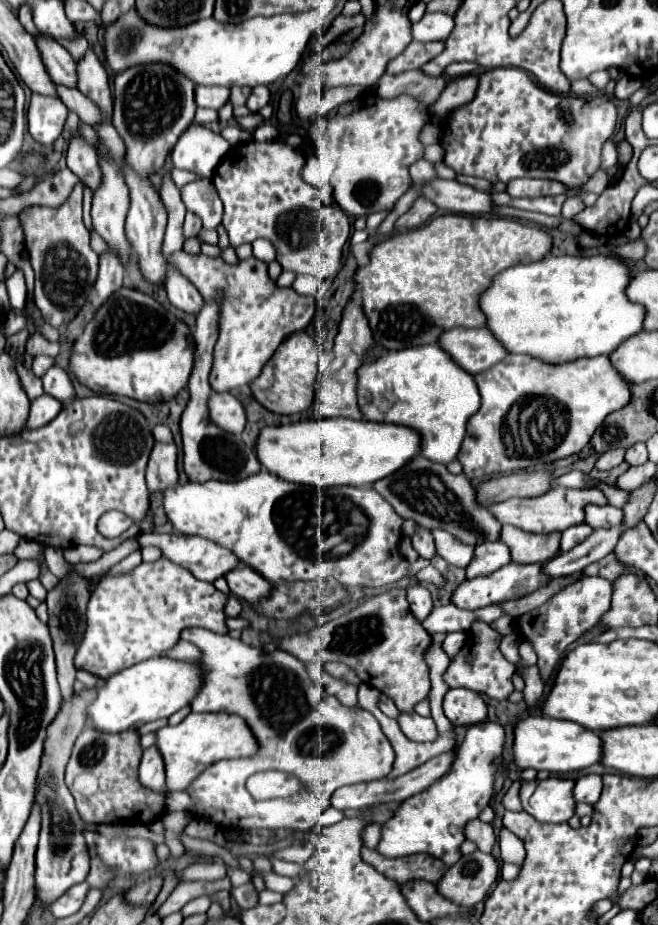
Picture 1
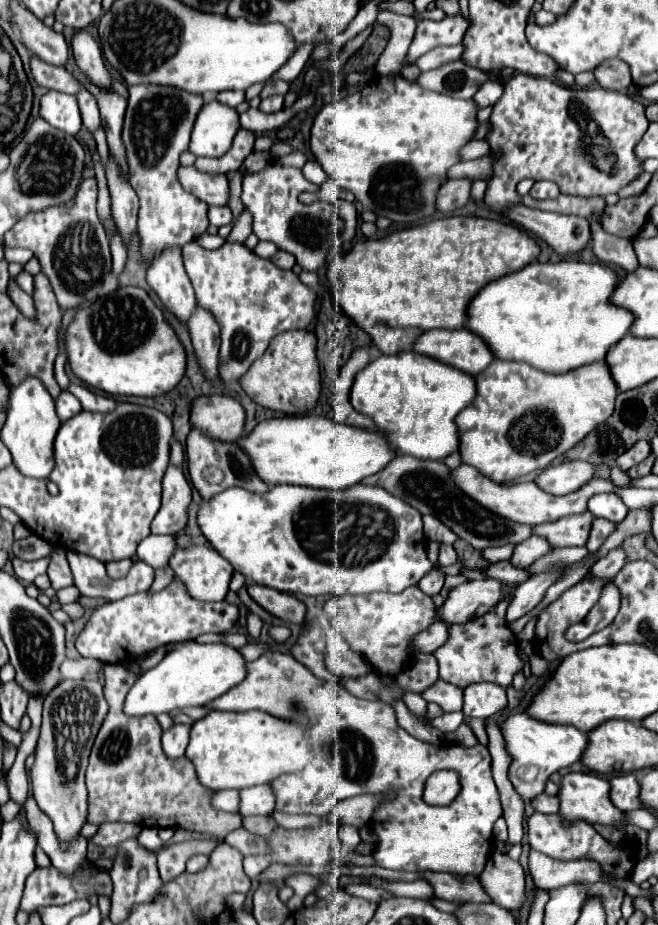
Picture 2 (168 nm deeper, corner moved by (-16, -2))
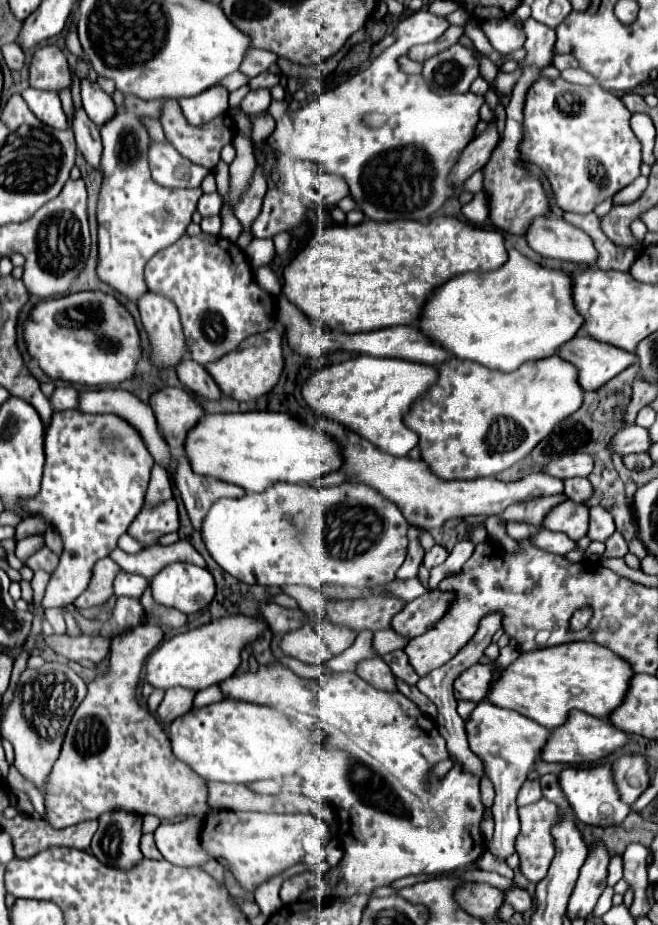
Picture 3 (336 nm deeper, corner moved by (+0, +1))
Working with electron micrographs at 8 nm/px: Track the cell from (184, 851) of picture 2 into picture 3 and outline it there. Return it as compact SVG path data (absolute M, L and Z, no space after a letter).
M146 833L142 837L142 845L140 847L142 847L142 853L144 853L146 859L162 859L162 853L158 851L158 847L154 843L154 833Z

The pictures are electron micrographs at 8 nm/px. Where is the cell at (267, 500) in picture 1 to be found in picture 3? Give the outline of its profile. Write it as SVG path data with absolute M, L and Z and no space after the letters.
M276 483L262 493L248 493L242 499L218 499L204 519L202 539L214 557L214 561L244 583L258 585L308 585L318 589L326 583L372 587L384 585L396 579L396 571L406 557L406 529L408 521L400 513L398 505L384 501L378 493L372 493L368 485L336 485L328 489L316 489L312 485Z

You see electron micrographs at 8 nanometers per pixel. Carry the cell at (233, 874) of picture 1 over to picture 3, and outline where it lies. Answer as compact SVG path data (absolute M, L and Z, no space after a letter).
M218 809L212 811L200 835L200 842L205 852L216 859L226 861L228 871L234 875L238 885L244 891L256 891L258 885L284 873L288 867L296 865L304 857L302 839L314 825L316 817L312 815L278 815L278 813L260 813L260 811L232 811Z

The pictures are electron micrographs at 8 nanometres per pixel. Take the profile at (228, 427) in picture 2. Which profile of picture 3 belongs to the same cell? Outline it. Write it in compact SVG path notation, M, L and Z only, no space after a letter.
M164 387L152 393L150 407L164 441L176 455L180 455L186 433L200 421L204 411L184 389L178 387Z

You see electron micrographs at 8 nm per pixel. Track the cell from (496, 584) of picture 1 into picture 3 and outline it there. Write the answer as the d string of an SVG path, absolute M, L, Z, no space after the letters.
M426 591L416 601L410 601L408 605L404 605L404 609L392 617L390 627L398 635L406 639L414 639L426 633L428 629L432 629L436 621L440 621L440 617L448 611L448 603L452 603L452 597L454 597L452 593Z

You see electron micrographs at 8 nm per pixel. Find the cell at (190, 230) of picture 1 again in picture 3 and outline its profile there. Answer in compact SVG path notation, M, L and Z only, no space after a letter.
M210 193L210 195L202 195L198 201L198 213L202 217L210 217L210 215L220 215L222 209L222 197L218 193Z

